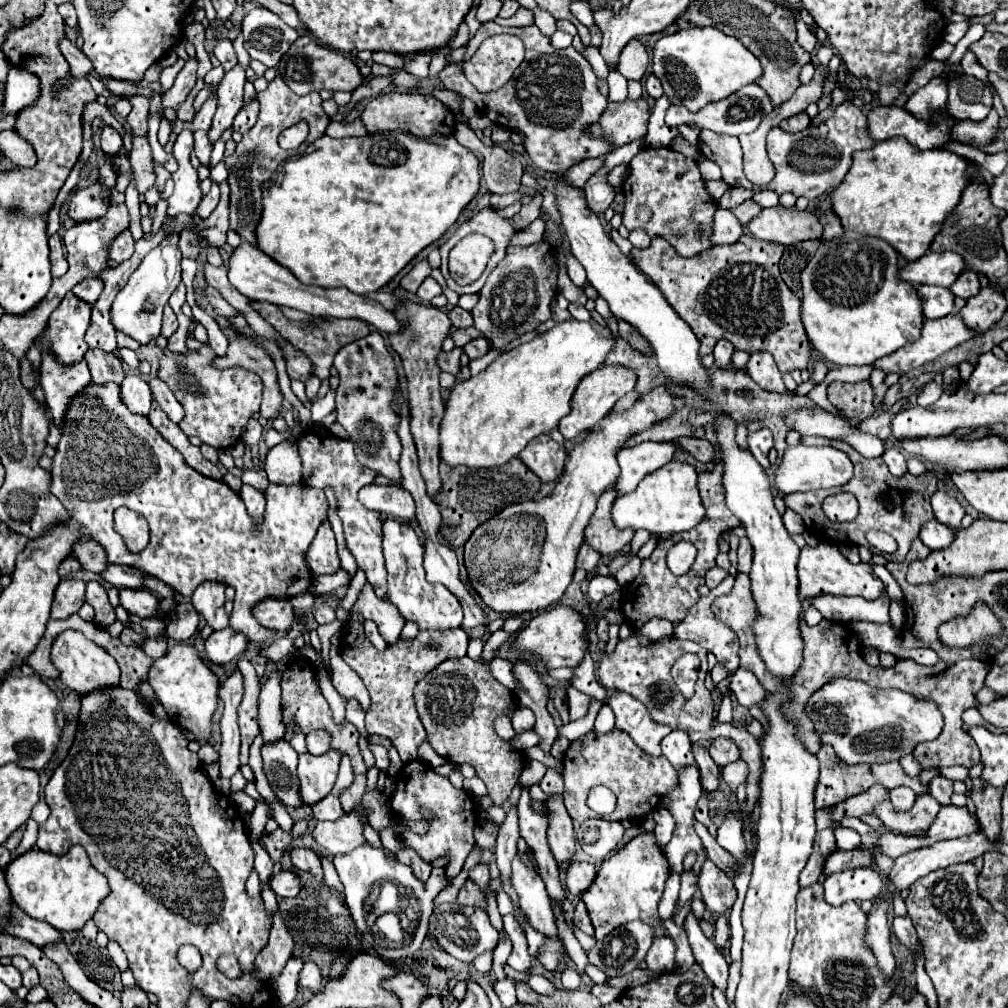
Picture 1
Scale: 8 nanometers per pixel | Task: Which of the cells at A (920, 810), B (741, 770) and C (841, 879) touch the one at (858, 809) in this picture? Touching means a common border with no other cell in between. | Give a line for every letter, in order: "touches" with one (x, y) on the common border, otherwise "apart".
A: touches (880, 804)
B: apart
C: apart

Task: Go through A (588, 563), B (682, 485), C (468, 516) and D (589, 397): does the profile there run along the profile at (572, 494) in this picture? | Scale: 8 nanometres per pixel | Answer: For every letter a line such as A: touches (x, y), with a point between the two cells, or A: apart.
A: touches (577, 554)
B: touches (643, 477)
C: touches (496, 515)
D: touches (597, 424)

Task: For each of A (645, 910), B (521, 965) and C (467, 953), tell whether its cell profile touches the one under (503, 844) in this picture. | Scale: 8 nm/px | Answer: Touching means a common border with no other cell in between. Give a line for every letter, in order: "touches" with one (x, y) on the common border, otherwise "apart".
A: apart
B: touches (518, 921)
C: apart

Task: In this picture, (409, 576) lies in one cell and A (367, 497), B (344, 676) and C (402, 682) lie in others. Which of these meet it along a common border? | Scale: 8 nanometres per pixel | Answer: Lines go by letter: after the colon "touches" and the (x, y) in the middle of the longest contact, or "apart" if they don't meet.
A: touches (399, 518)
B: apart
C: touches (440, 630)

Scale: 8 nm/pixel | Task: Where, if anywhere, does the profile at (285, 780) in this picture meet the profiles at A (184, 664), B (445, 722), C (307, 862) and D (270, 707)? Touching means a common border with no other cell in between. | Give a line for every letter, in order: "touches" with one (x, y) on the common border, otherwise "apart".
A: apart
B: apart
C: apart
D: touches (273, 742)

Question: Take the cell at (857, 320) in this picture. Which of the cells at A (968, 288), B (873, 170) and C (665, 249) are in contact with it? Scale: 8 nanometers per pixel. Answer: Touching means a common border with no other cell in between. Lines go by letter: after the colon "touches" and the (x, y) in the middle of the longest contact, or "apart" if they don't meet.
A: touches (956, 277)
B: touches (875, 237)
C: touches (804, 327)

